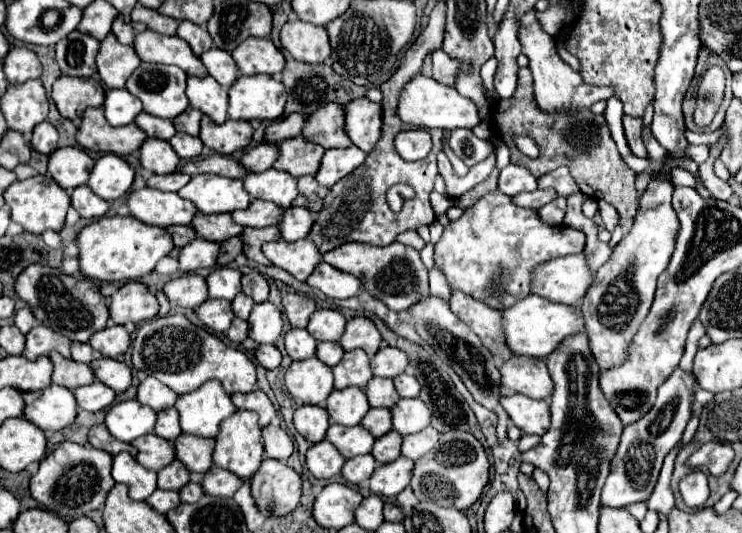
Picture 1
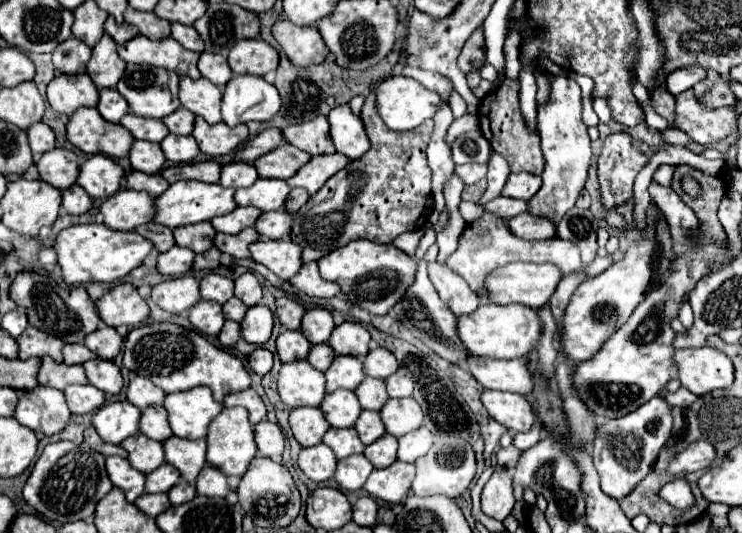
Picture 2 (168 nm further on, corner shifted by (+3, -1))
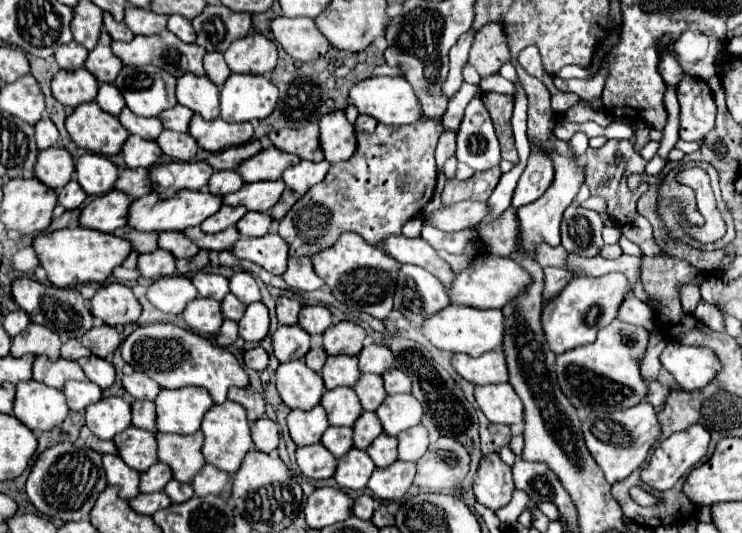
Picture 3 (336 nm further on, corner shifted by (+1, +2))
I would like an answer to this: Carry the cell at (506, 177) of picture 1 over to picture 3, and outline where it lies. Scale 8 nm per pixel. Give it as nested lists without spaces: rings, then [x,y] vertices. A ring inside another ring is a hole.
[[[530,154],[528,158],[528,166],[522,172],[518,186],[514,190],[514,198],[512,198],[512,206],[520,208],[524,204],[534,202],[536,198],[540,198],[548,186],[554,180],[554,170],[552,170],[552,162],[550,158],[542,158],[542,154]]]

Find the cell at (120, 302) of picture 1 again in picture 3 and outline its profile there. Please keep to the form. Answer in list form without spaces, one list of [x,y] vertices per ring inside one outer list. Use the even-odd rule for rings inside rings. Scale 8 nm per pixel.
[[[108,284],[102,286],[90,300],[90,312],[92,316],[100,318],[104,324],[118,326],[118,324],[136,322],[142,308],[128,286]]]

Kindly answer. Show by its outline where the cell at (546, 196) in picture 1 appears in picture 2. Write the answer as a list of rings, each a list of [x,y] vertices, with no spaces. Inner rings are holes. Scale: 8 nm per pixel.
[[[496,197],[486,205],[488,211],[500,215],[500,217],[516,217],[520,213],[528,213],[528,201],[524,199],[510,199],[510,197]]]

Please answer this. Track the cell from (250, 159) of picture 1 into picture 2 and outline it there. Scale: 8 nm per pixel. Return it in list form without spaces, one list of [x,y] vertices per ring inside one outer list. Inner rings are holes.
[[[232,161],[232,163],[222,167],[220,185],[240,189],[240,187],[250,187],[256,179],[258,179],[258,171],[254,169],[254,163]]]

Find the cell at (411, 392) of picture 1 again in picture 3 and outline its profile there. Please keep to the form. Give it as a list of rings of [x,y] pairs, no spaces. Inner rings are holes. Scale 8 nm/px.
[[[388,370],[382,374],[384,378],[384,388],[388,394],[398,394],[398,392],[410,392],[410,378],[402,374],[400,370]]]

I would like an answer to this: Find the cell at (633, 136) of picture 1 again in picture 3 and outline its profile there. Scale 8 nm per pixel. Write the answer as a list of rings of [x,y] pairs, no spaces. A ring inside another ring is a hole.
[[[608,140],[602,148],[586,150],[586,164],[584,164],[584,174],[586,174],[586,184],[592,194],[600,196],[606,200],[606,210],[614,218],[616,226],[626,226],[636,218],[636,202],[638,194],[630,192],[626,186],[626,180],[630,174],[642,174],[646,168],[646,160],[634,150],[630,140]]]

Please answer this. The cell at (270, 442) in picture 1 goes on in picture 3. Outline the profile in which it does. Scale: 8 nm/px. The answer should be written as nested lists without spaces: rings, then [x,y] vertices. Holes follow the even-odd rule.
[[[260,418],[250,422],[250,436],[254,440],[254,446],[266,454],[274,452],[280,440],[280,432],[278,432],[278,424],[272,422],[270,418]]]

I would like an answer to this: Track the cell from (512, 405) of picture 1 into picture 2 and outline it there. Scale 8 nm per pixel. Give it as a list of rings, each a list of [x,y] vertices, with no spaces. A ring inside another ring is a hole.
[[[484,391],[482,403],[490,417],[508,427],[512,433],[528,431],[536,419],[532,405],[524,395],[504,393],[504,391]]]

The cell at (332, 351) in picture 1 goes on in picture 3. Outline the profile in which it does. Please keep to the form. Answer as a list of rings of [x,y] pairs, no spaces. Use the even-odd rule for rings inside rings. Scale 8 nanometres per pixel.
[[[312,348],[312,350],[306,354],[306,364],[308,364],[314,372],[320,374],[326,358],[328,358],[328,354],[326,354],[322,348]]]

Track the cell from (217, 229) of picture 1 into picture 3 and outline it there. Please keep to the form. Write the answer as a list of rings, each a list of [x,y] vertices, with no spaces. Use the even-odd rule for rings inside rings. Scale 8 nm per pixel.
[[[162,232],[158,234],[158,248],[168,250],[174,258],[192,258],[200,250],[192,240],[180,232]]]

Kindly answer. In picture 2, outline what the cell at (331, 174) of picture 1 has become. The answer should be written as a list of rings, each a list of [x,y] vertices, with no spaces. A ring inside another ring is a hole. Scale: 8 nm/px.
[[[334,153],[334,155],[316,155],[308,161],[308,165],[304,165],[296,177],[292,177],[288,181],[290,187],[304,187],[310,195],[318,193],[324,183],[336,175],[340,169],[344,169],[350,163],[350,159],[342,153]]]

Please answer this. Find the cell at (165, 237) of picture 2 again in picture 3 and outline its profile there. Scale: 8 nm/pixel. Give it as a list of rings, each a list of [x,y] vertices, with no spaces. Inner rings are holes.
[[[128,226],[118,228],[118,230],[114,230],[112,234],[118,236],[118,238],[128,240],[128,242],[132,244],[132,250],[138,252],[138,254],[156,250],[156,238],[158,238],[158,234],[138,234],[138,230],[130,230]]]

